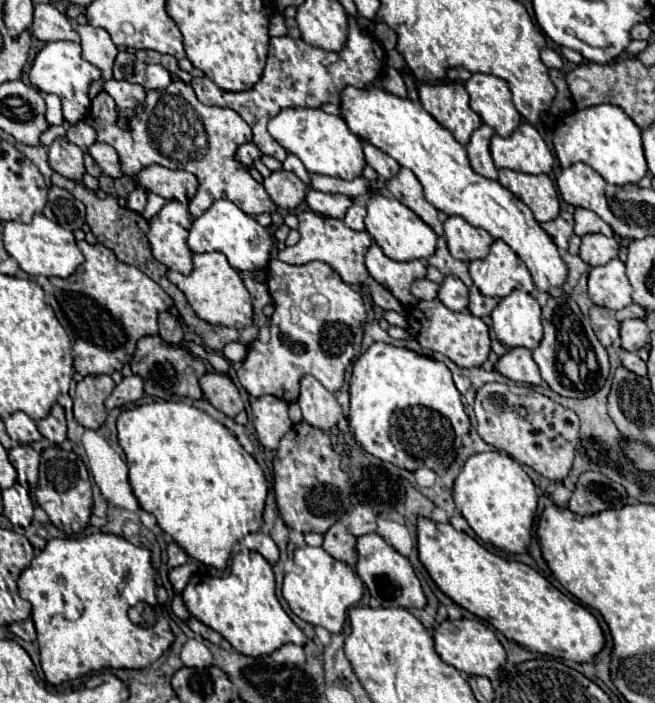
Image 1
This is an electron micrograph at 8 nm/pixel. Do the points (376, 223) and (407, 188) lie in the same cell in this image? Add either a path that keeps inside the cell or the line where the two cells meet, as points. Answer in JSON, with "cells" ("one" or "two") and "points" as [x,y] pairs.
{"cells":"two","points":[[385,192],[398,199],[403,205],[410,207],[411,211],[419,215],[442,238]]}

